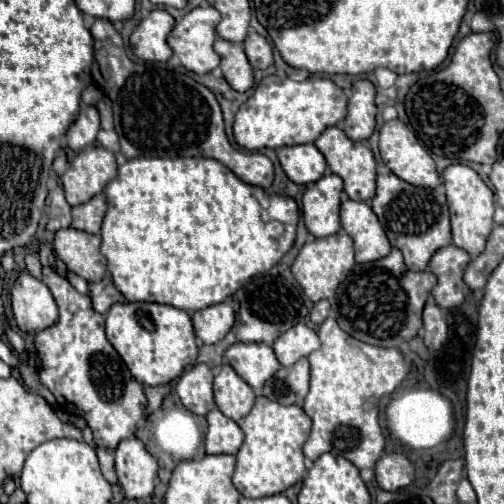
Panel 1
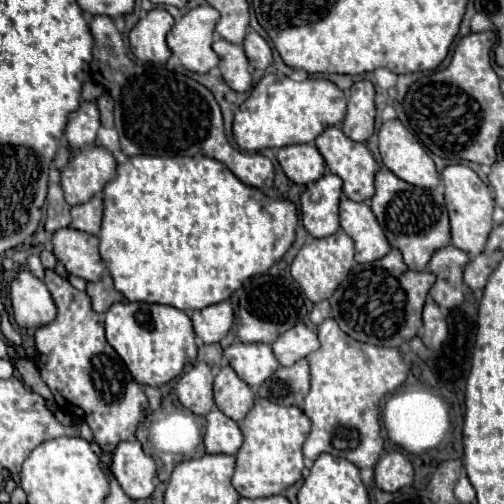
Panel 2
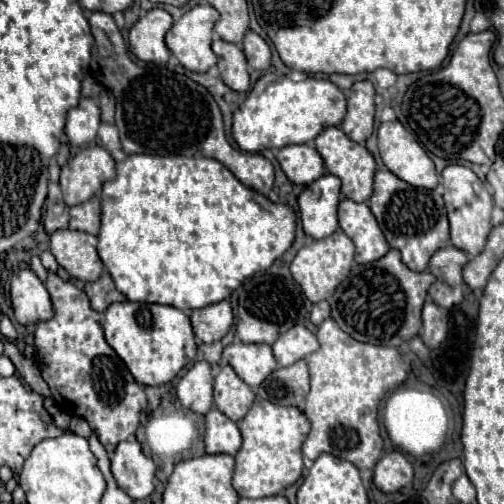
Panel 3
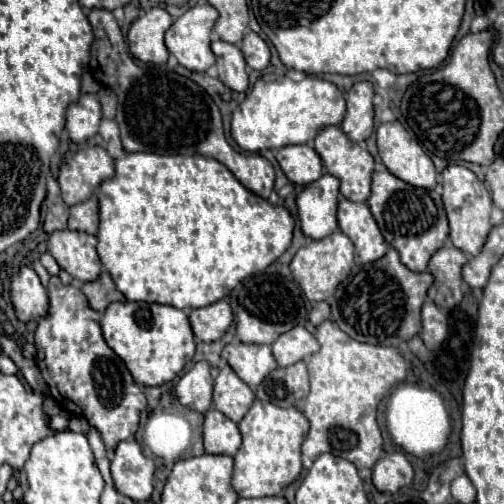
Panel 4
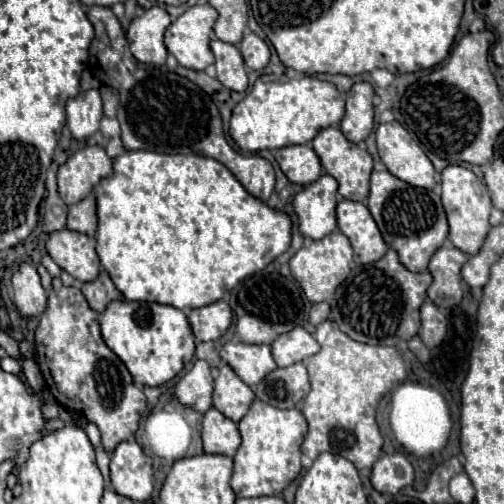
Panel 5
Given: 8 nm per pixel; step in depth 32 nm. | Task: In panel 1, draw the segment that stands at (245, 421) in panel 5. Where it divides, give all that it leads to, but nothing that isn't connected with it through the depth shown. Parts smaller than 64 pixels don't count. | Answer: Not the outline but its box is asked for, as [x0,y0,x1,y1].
[232,396,312,496]

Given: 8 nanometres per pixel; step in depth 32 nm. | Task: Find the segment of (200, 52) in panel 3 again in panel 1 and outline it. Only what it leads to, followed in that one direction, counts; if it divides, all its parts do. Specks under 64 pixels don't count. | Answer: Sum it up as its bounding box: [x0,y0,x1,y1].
[168,6,220,74]

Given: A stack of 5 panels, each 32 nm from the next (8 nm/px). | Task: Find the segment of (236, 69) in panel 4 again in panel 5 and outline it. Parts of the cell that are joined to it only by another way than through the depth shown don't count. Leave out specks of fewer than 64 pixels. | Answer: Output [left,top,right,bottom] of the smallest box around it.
[210,40,248,92]

